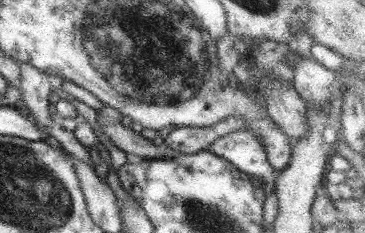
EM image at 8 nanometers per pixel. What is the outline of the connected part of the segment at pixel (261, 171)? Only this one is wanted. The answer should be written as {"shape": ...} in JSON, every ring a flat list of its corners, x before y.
{"shape":[[249,130,230,132,214,140,206,151,227,160,240,172,258,177,264,196,272,192,275,184,273,168,263,154,261,141]]}

